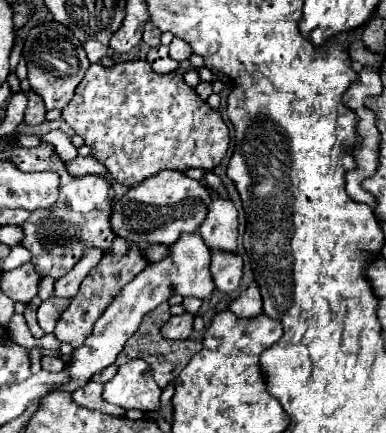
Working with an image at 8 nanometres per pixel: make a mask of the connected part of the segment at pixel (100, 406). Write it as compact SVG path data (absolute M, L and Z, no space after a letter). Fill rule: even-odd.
M88 382L84 388L78 388L76 392L72 392L72 398L76 404L84 406L84 408L92 408L92 410L100 410L104 414L116 414L116 416L124 416L124 408L116 408L114 404L108 404L104 398L102 398L102 390L104 390L104 384L100 382Z

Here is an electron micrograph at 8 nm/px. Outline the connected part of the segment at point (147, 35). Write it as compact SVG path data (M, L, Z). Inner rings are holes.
M146 24L146 28L144 28L144 38L142 38L148 46L158 46L160 44L160 30L156 30L156 26L154 24Z

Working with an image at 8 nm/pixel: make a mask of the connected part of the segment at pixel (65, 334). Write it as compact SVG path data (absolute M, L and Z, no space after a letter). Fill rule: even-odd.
M116 236L112 248L102 256L98 266L92 268L92 272L82 280L78 294L72 298L72 304L60 316L60 320L56 324L56 330L54 330L56 338L60 342L72 344L74 348L84 344L84 340L92 334L92 328L94 328L96 320L104 314L104 308L108 308L108 304L116 298L116 292L120 292L120 288L128 280L132 280L136 274L140 274L144 268L146 268L146 260L140 256L138 244L132 244L132 242Z

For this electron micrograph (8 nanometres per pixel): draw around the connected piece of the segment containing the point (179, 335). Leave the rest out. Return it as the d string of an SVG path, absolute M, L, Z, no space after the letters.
M184 312L180 316L172 316L162 326L162 334L164 334L164 338L170 338L170 340L188 338L192 334L192 324L194 324L194 316L188 314L188 312Z

